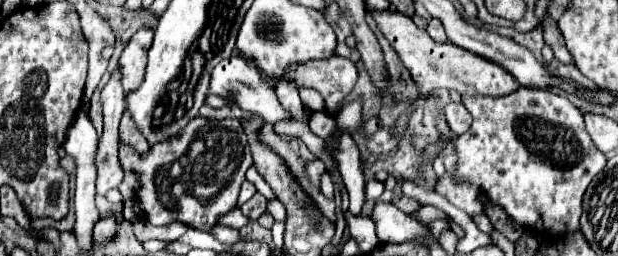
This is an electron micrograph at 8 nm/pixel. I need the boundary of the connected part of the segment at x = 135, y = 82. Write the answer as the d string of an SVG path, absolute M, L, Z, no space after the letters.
M141 29L137 31L129 45L125 47L121 59L119 59L119 73L121 73L121 85L125 95L131 91L139 89L145 77L145 65L147 65L147 51L153 41L153 31L151 29Z

